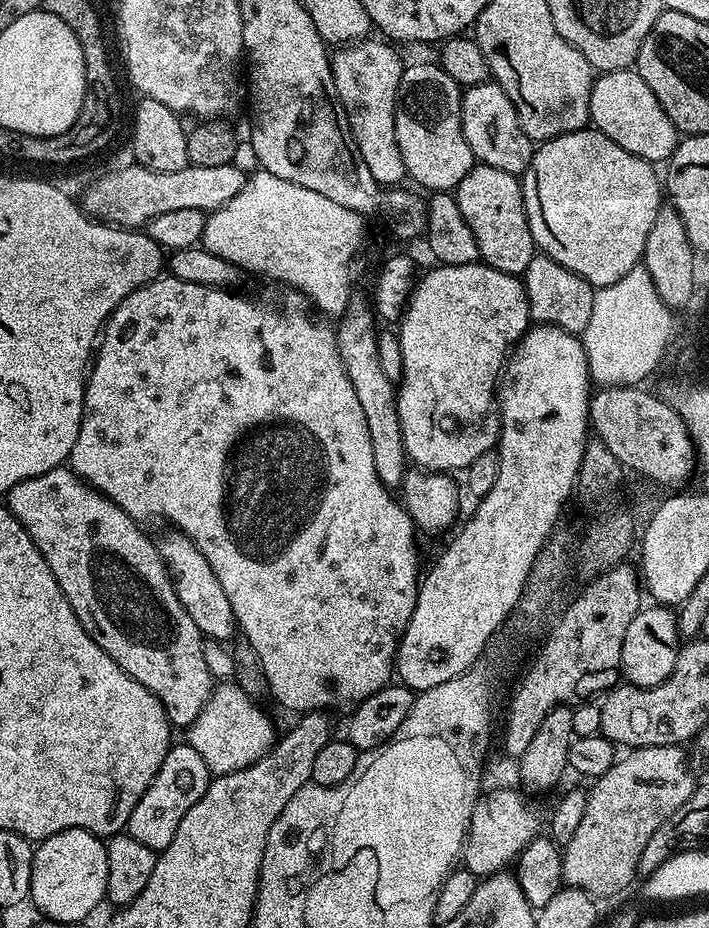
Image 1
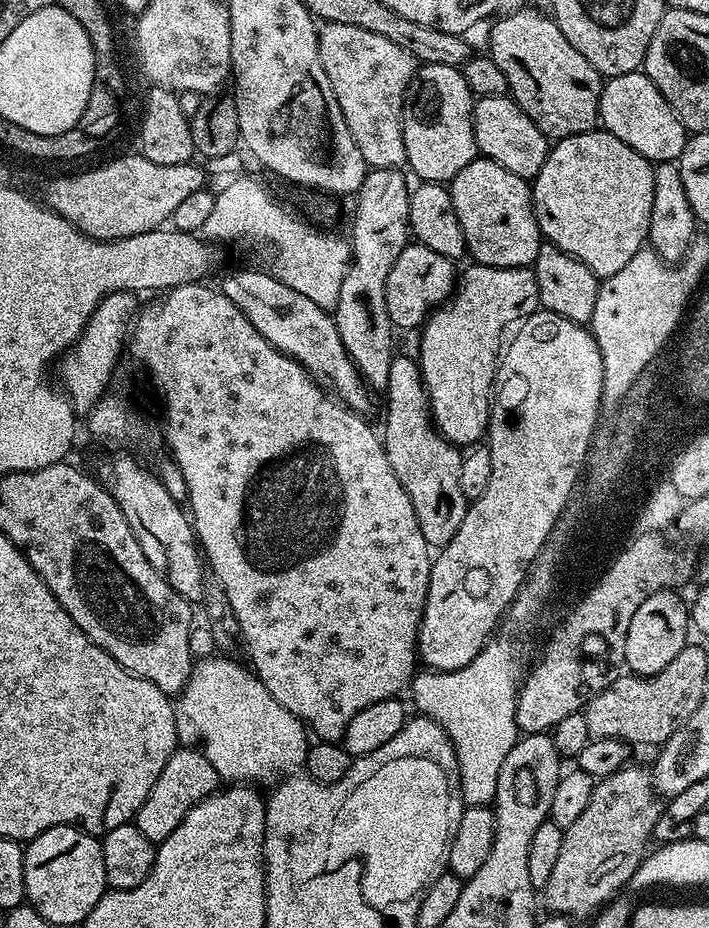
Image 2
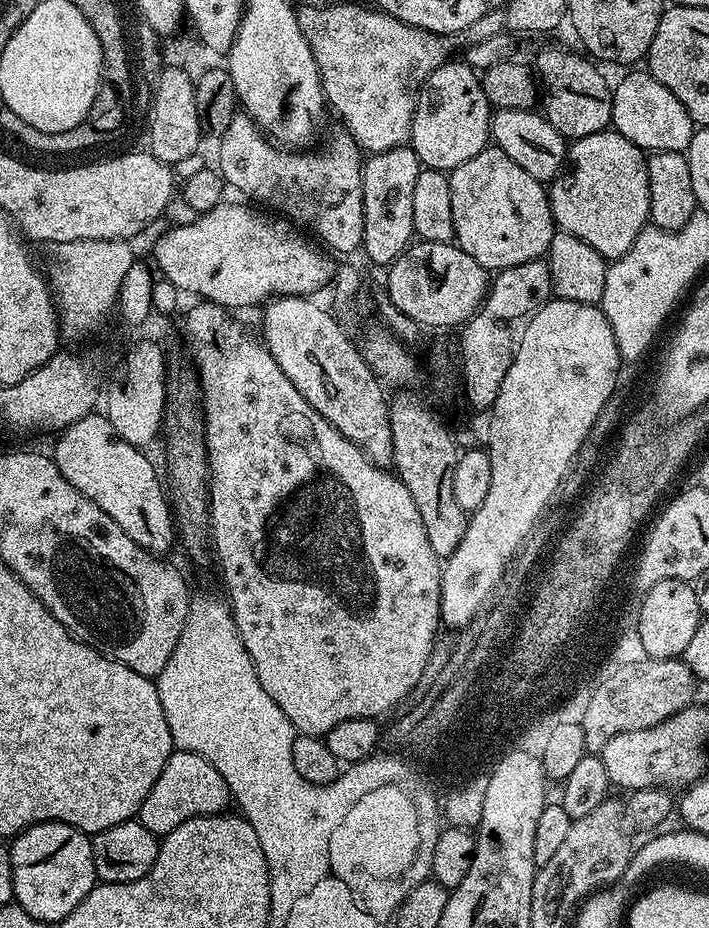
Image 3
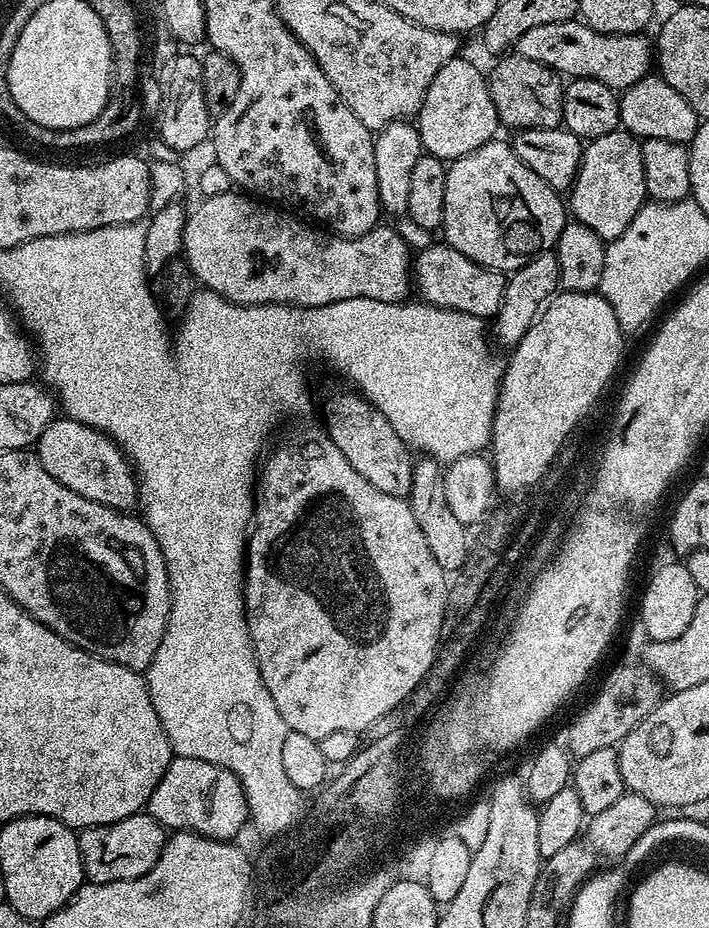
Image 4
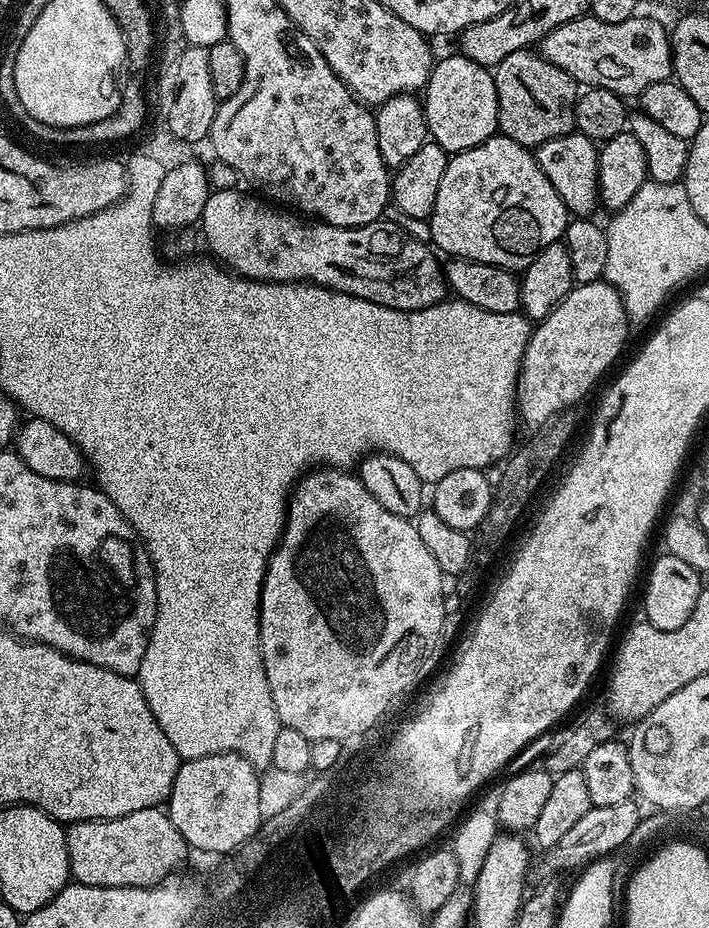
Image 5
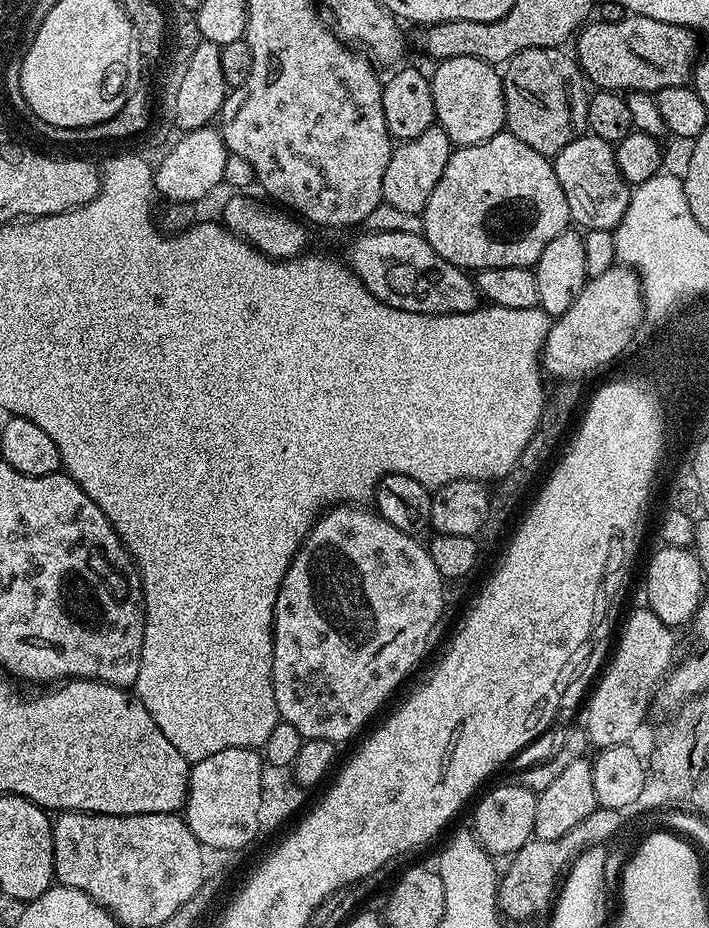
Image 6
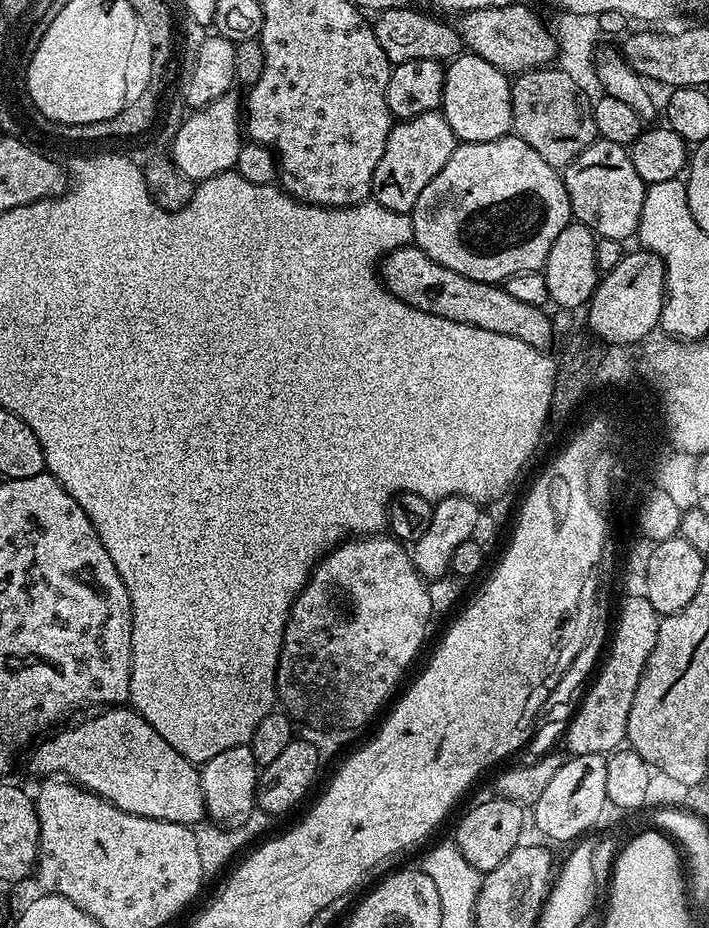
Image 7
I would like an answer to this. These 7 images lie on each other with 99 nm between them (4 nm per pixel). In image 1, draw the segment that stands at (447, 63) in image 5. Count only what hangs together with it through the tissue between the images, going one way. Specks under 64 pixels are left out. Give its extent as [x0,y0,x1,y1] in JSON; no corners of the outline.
[394,63,474,193]

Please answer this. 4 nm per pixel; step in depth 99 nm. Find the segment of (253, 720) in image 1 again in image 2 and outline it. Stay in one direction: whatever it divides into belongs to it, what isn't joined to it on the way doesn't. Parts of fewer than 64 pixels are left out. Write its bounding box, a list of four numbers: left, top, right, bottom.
[175,658,306,785]

